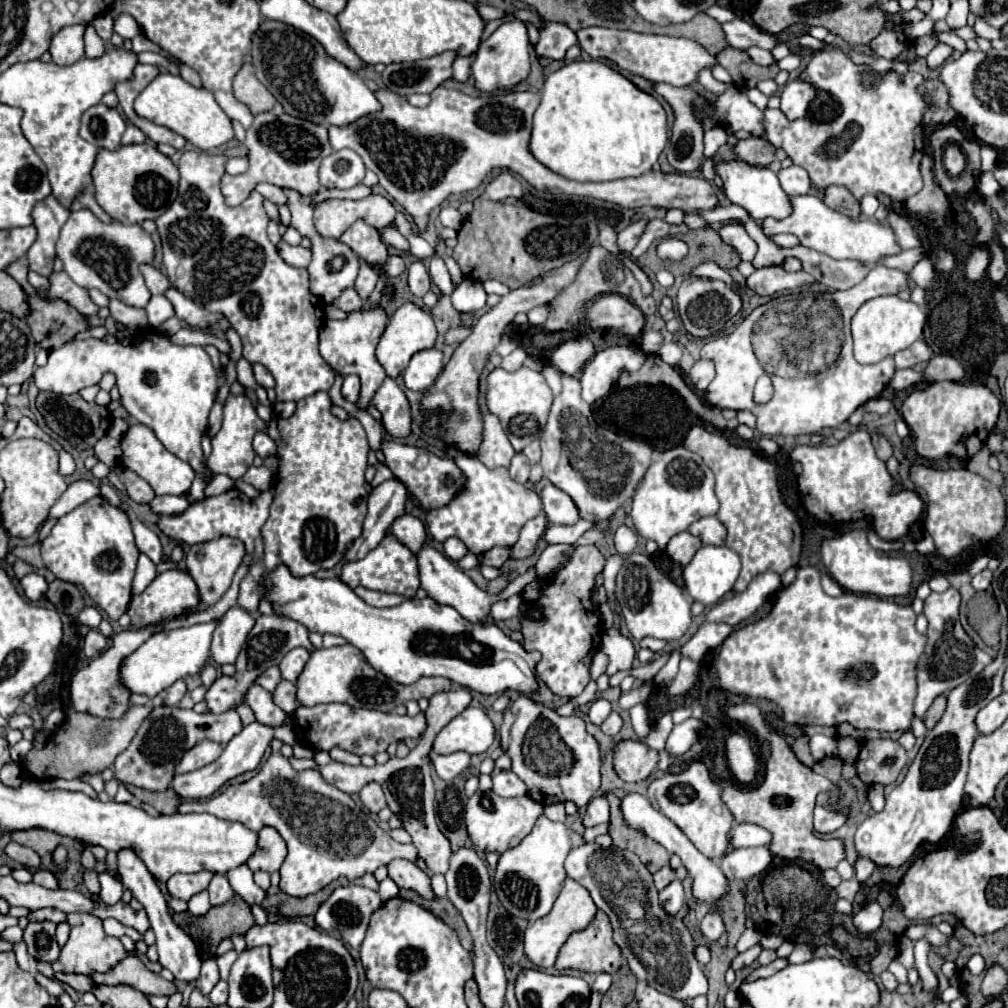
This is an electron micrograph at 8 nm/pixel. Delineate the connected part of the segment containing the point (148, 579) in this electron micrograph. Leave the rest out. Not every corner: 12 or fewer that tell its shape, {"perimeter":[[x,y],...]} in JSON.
{"perimeter":[[139,553],[132,596],[142,593],[155,579],[156,565]]}

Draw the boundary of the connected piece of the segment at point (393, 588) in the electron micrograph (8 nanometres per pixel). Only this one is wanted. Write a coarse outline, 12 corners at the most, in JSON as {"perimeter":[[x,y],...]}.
{"perimeter":[[392,533],[340,579],[356,589],[412,599],[420,587],[416,555]]}

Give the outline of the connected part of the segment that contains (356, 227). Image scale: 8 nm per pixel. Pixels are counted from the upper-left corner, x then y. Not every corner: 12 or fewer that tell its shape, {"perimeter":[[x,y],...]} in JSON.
{"perimeter":[[356,221],[344,231],[346,243],[368,263],[382,265],[388,251],[378,229]]}

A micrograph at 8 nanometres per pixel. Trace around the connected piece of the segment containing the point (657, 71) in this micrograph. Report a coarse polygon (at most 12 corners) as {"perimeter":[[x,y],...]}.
{"perimeter":[[580,29],[592,59],[654,83],[688,87],[718,63],[700,43]]}

